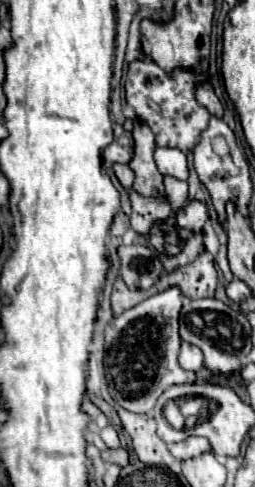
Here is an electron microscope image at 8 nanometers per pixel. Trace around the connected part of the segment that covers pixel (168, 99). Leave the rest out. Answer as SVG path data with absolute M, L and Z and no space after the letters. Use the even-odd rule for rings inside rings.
M139 58L129 62L129 72L125 80L125 100L135 110L137 118L153 130L157 146L181 148L187 154L193 152L201 132L207 128L211 118L207 108L197 104L195 100L195 88L207 80L209 74L185 68L175 68L171 72L165 72L151 58Z

